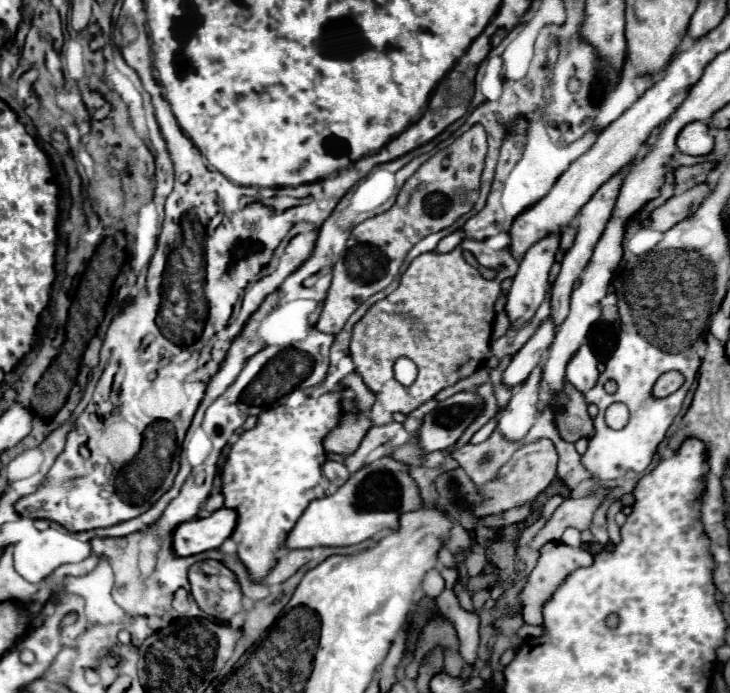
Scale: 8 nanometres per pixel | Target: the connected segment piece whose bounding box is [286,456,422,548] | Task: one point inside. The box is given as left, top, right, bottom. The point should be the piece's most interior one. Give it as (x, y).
(374, 498)

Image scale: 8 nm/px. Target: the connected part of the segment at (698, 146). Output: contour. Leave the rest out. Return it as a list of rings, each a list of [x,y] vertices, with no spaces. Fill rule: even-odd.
[[[690,122],[678,134],[678,150],[690,156],[706,156],[714,148],[714,138],[710,134],[708,124],[704,122]]]

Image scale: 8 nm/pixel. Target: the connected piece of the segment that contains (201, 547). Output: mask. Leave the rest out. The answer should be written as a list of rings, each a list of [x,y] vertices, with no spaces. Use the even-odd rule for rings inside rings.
[[[220,508],[208,518],[180,524],[174,534],[174,552],[180,556],[192,556],[198,552],[220,548],[236,528],[236,520],[236,510]]]

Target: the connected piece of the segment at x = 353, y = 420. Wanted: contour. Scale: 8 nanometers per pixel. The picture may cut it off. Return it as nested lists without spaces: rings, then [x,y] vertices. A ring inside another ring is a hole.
[[[358,412],[358,414],[344,414],[340,420],[340,426],[332,430],[324,440],[324,450],[334,454],[352,454],[358,450],[362,438],[372,428],[372,420]]]

